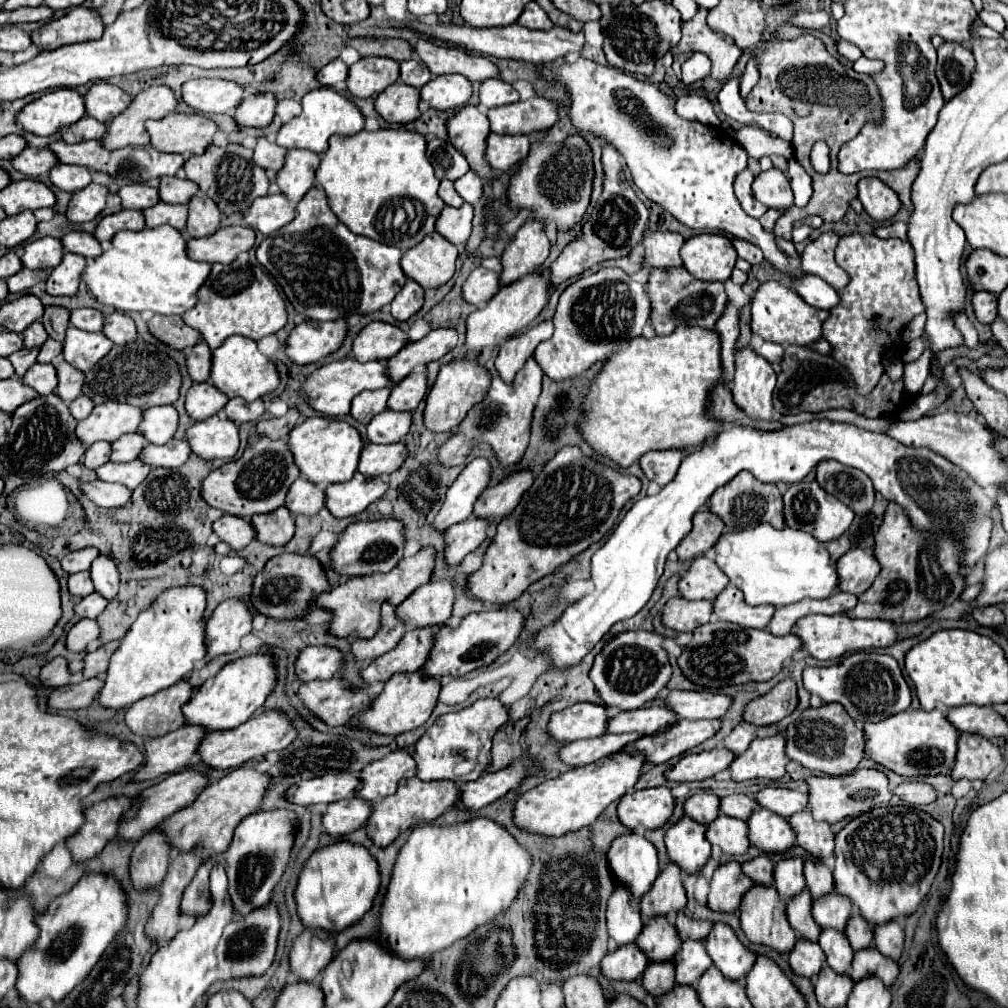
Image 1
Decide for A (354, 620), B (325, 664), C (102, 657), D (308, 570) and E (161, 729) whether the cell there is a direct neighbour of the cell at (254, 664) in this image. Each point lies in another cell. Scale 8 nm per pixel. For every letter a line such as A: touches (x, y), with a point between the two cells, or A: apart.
A: apart
B: apart
C: apart
D: apart
E: touches (182, 705)

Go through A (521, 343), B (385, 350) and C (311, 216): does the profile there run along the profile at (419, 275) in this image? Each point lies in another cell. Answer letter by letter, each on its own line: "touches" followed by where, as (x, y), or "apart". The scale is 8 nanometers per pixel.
A: apart
B: apart
C: touches (400, 266)

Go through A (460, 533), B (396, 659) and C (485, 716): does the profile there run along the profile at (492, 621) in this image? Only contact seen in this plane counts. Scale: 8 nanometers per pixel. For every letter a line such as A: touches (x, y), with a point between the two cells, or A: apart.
A: apart
B: touches (430, 648)
C: apart

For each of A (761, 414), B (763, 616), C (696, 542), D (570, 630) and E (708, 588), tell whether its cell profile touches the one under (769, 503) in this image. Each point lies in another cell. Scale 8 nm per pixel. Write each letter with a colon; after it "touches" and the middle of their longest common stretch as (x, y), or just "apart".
A: apart
B: apart
C: touches (716, 514)
D: touches (735, 476)
E: apart

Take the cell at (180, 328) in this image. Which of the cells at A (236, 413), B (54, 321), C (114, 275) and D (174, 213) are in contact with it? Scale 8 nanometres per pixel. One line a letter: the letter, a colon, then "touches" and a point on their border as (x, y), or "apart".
A: apart
B: apart
C: touches (168, 315)
D: apart

